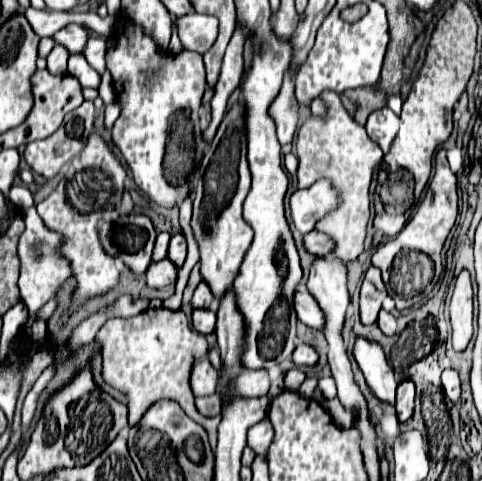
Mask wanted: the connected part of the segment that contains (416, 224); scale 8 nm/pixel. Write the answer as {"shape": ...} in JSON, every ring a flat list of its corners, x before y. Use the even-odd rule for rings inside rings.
{"shape":[[440,148,436,152,436,162,434,162,434,176,430,178,426,190,424,190,424,196,414,212,414,216,406,222,406,226,402,228,402,232,386,242,384,248,380,248,374,256,376,260,376,266,382,268,384,272,384,280,390,278,390,262,394,260,394,256,408,248,408,250,424,250,428,256,434,258,434,262,438,262,438,268,442,266,442,260,440,260,440,254,442,254,442,248,444,248,444,242,446,242,446,236,448,232,452,230,454,222,458,217,458,179,456,174,450,170,448,166,448,160,446,160,446,152]]}

